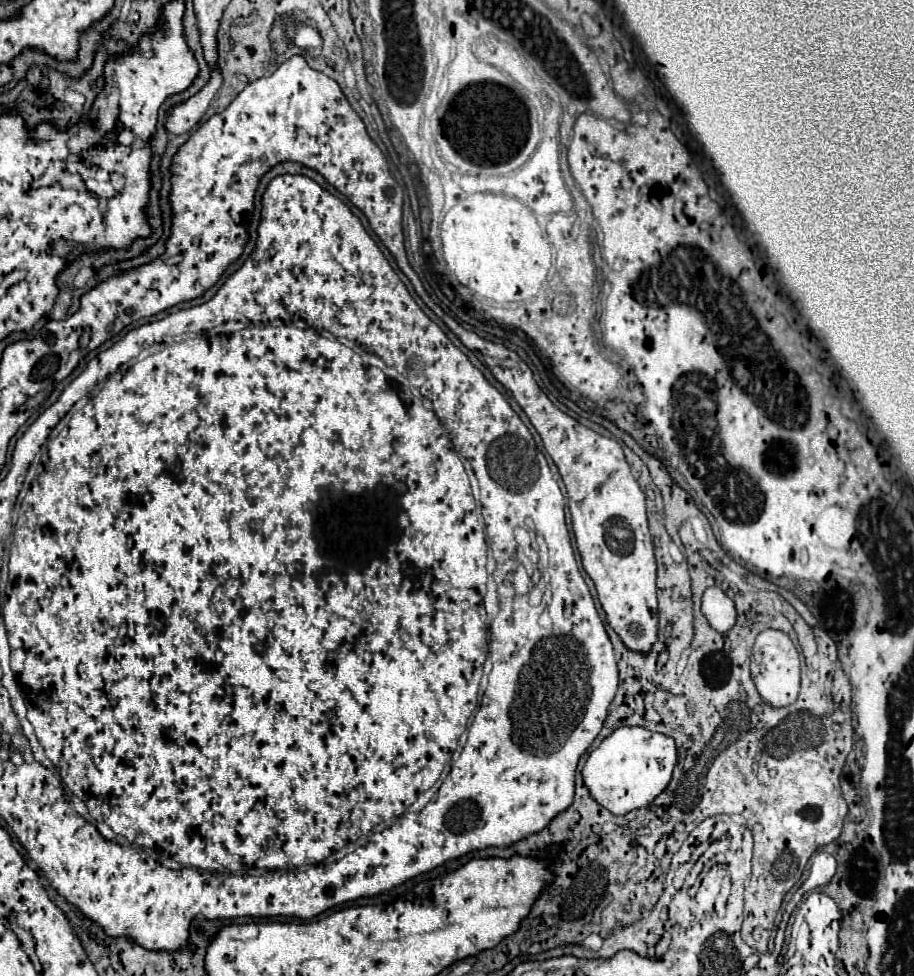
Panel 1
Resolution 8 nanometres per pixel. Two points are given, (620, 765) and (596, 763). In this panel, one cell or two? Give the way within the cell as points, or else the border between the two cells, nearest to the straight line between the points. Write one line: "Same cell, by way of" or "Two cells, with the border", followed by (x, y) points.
Same cell, by way of (608, 769)

